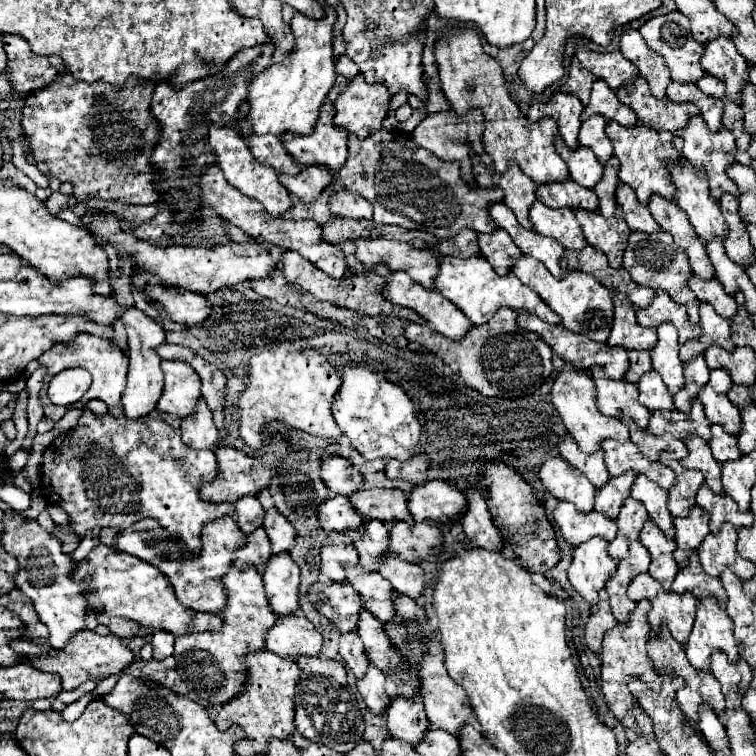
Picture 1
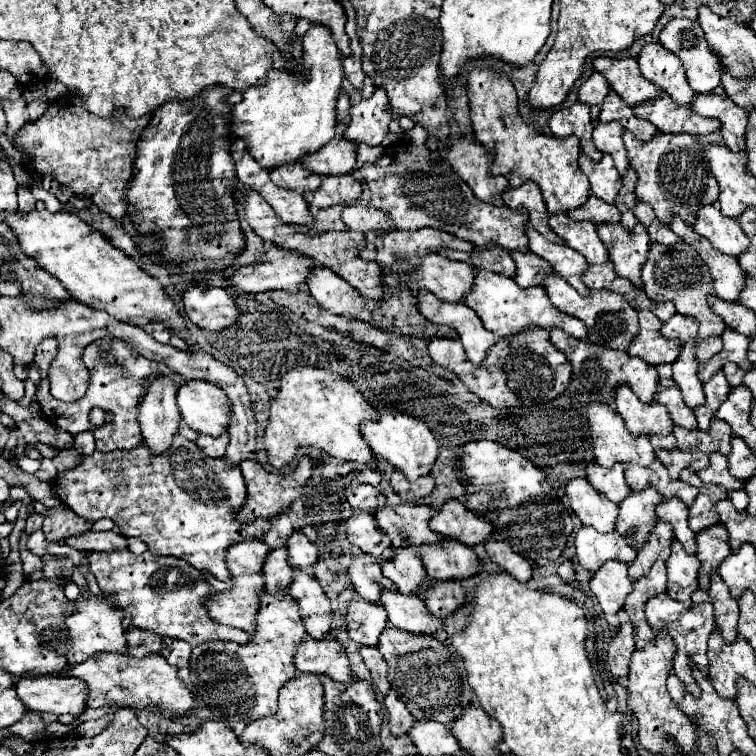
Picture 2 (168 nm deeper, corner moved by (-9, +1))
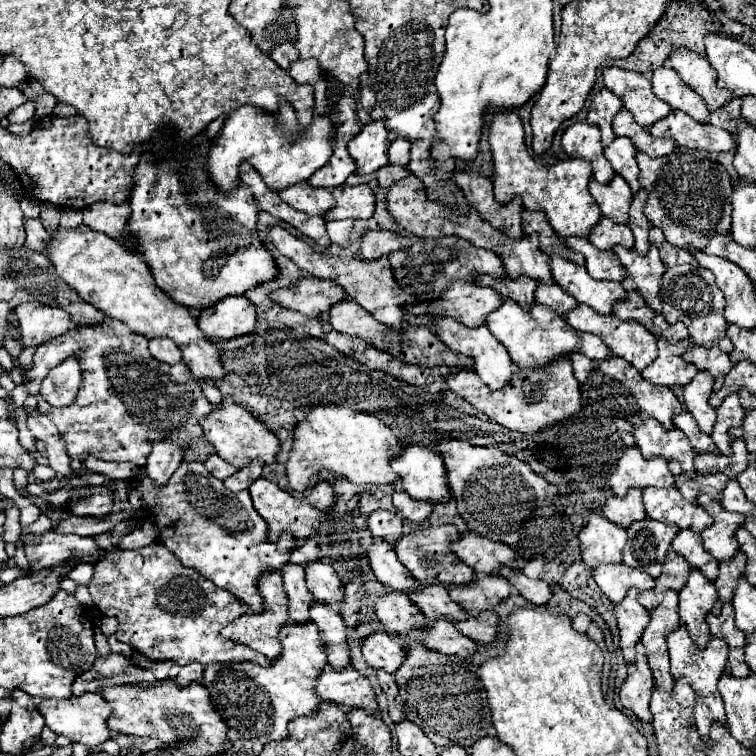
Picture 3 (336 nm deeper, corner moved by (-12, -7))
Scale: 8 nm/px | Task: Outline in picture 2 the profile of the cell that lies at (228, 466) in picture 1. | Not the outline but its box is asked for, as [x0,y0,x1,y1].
[235,456,313,524]

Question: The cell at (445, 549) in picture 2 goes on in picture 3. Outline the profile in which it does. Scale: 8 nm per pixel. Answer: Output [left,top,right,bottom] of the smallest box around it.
[448,574,512,616]

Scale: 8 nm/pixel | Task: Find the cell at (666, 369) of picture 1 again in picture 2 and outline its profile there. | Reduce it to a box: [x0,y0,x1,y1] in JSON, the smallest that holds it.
[671,342,705,408]

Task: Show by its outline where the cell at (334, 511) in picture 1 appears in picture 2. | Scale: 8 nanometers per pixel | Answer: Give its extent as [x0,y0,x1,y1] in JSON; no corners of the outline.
[345,512,391,558]

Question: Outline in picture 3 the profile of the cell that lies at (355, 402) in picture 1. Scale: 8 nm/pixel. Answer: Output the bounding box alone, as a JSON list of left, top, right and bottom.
[392,446,450,502]

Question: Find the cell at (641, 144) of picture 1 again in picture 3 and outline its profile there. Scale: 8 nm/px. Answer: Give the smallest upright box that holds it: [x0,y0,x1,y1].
[636,148,732,252]

